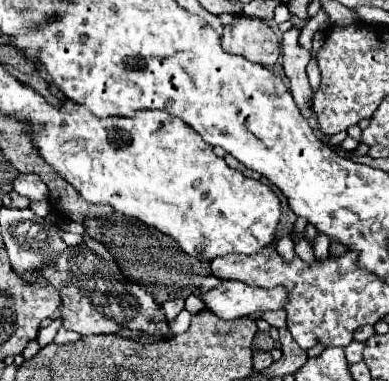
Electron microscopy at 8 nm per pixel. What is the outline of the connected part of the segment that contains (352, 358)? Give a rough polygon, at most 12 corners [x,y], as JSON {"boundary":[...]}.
{"boundary":[[352,341],[344,347],[346,361],[362,359],[366,343]]}

